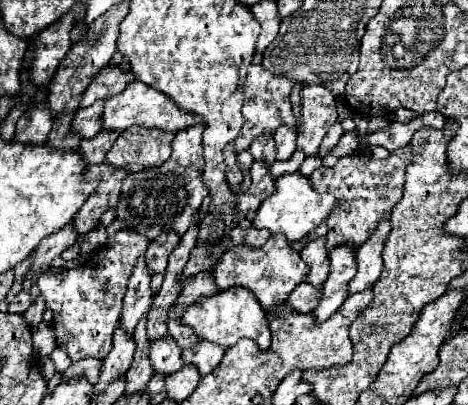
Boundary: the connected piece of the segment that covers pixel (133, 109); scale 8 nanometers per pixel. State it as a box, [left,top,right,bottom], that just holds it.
[102,81,202,133]

